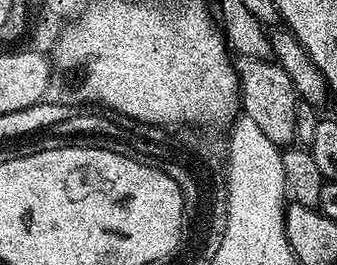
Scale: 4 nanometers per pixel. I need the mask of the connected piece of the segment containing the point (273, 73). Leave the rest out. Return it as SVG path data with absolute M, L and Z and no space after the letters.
M237 57L234 62L236 80L240 83L238 102L243 115L257 123L257 127L271 142L281 148L295 141L295 117L297 116L297 97L294 84L290 84L290 76L272 58Z

